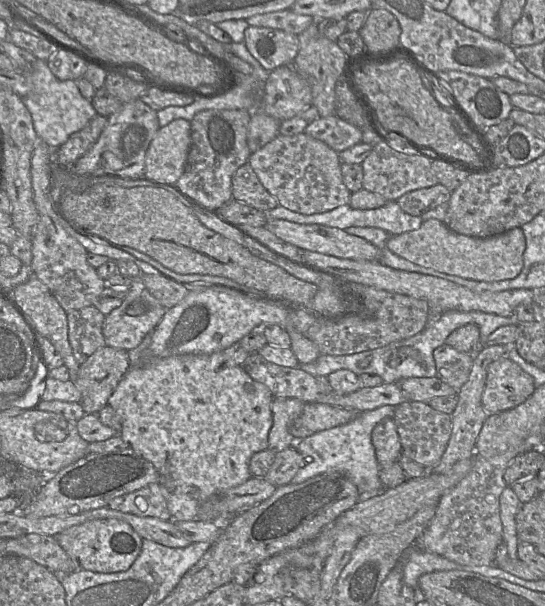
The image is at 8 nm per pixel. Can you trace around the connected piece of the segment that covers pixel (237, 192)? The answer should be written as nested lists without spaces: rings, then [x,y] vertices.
[[[248,162],[240,166],[232,176],[232,197],[266,213],[279,205],[278,200],[262,185]]]

